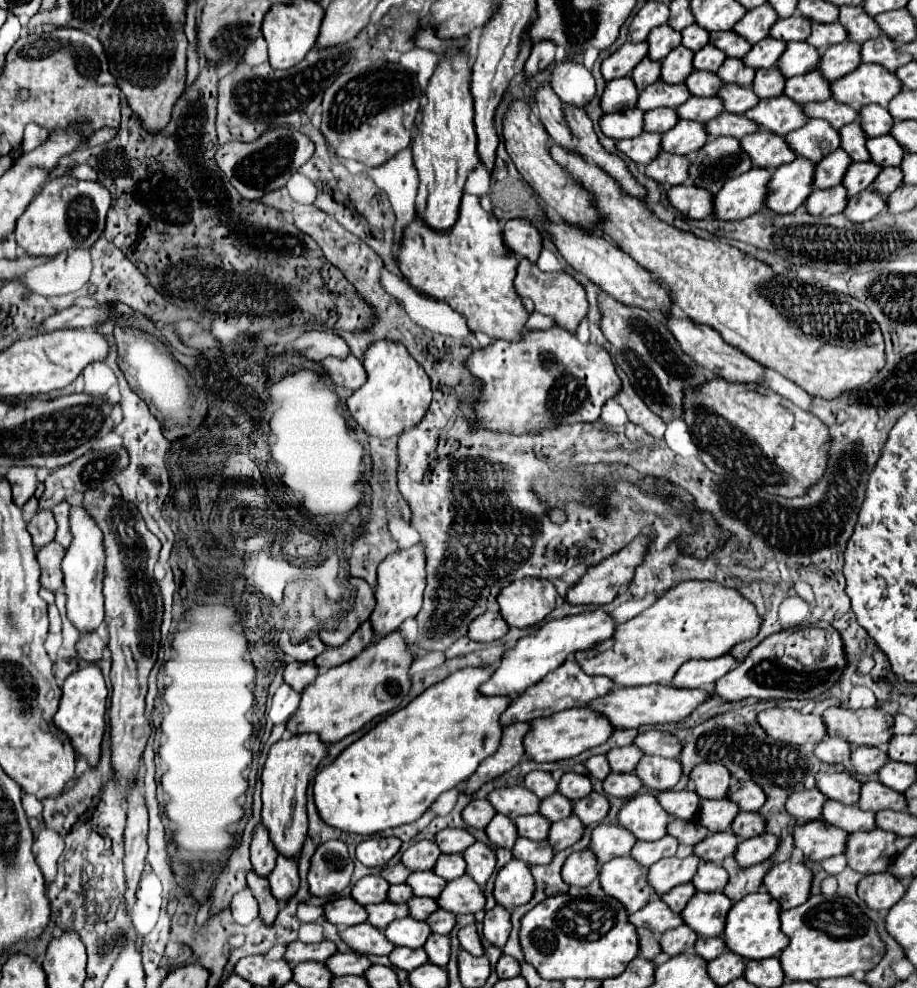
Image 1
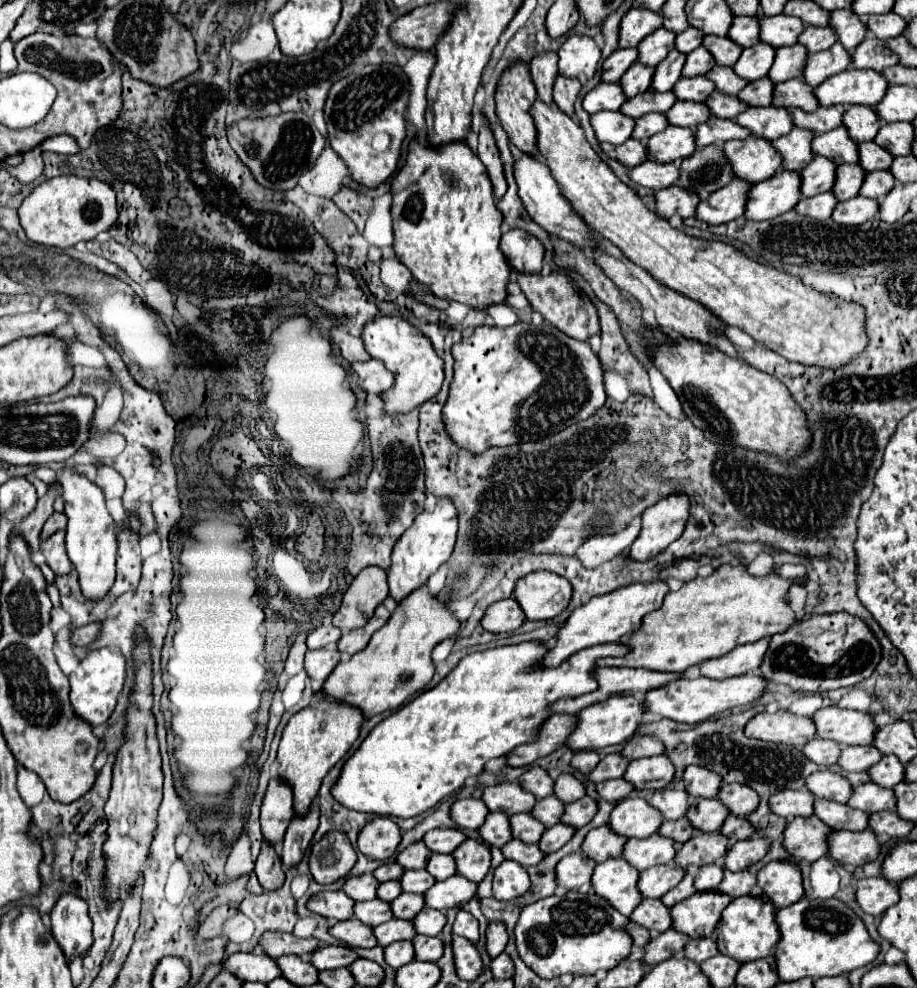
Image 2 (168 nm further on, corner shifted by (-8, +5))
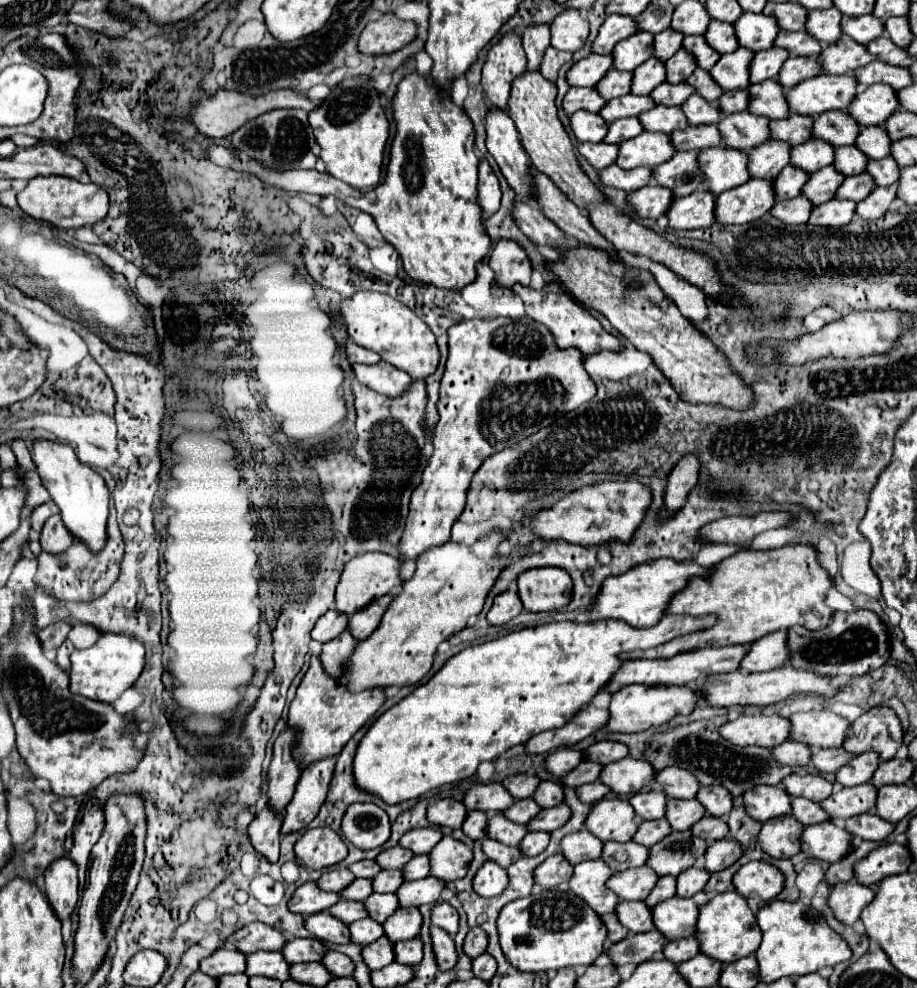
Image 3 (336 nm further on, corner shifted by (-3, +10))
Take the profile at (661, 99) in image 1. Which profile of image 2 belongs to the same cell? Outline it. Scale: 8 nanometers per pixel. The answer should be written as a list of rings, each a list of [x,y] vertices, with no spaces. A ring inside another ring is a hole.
[[[644,92],[640,96],[626,100],[626,104],[622,104],[620,112],[624,116],[640,118],[650,112],[668,112],[674,102],[676,102],[674,92]]]

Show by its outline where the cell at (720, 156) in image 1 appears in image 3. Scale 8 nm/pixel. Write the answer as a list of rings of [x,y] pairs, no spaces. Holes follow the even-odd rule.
[[[683,151],[675,153],[667,163],[661,163],[653,169],[653,179],[657,185],[667,187],[675,193],[675,197],[691,195],[699,191],[705,183],[705,175],[699,167],[699,151]]]

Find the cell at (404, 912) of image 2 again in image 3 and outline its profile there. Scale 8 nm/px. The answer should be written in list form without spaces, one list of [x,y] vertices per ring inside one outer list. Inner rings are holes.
[[[373,893],[369,899],[365,899],[365,907],[369,917],[385,923],[385,919],[389,919],[399,909],[399,899],[395,893]]]

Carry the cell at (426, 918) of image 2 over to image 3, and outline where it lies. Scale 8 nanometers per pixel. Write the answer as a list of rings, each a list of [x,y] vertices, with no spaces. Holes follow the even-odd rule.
[[[401,907],[383,923],[385,935],[393,943],[417,937],[421,931],[421,925],[423,925],[423,915],[419,913],[417,907]]]

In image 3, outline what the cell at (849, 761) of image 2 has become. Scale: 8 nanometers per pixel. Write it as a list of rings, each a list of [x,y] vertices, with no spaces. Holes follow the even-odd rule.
[[[833,747],[833,749],[819,749],[813,753],[811,761],[821,773],[837,773],[845,763],[849,763],[855,755],[845,751],[843,747]]]

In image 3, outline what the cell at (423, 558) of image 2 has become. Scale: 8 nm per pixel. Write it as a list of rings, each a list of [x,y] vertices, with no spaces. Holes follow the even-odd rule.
[[[527,315],[521,319],[469,319],[449,329],[449,359],[439,389],[439,421],[433,433],[433,455],[423,471],[421,485],[411,495],[407,525],[399,541],[403,563],[449,541],[451,525],[465,509],[467,487],[483,459],[509,447],[509,439],[525,439],[593,399],[597,389],[585,371],[583,359],[585,355],[581,355],[577,347],[557,347],[551,331]]]

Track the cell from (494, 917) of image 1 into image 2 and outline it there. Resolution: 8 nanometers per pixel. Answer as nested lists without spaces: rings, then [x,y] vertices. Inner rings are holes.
[[[490,922],[486,928],[486,952],[490,958],[496,958],[502,954],[504,946],[508,942],[508,934],[502,922]]]

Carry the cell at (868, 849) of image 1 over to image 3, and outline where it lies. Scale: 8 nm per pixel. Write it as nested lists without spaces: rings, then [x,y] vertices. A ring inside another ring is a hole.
[[[833,821],[805,827],[801,841],[807,857],[825,863],[841,861],[853,849],[853,835],[843,827],[835,825]]]

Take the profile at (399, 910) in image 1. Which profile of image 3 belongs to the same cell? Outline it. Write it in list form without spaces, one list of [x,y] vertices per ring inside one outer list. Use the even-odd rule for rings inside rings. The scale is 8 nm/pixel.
[[[339,899],[339,901],[329,909],[329,913],[335,915],[337,919],[341,919],[341,921],[347,923],[347,925],[353,923],[353,921],[359,921],[359,919],[369,917],[363,901],[349,901],[349,899]]]

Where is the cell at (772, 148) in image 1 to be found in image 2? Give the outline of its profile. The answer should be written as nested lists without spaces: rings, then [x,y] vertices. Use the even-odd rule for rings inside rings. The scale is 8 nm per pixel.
[[[748,136],[746,140],[730,140],[724,144],[724,154],[730,160],[734,178],[748,184],[758,184],[768,180],[780,168],[778,152],[766,140]]]

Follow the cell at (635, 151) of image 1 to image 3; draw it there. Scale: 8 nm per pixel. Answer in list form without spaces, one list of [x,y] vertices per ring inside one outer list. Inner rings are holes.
[[[581,143],[579,145],[579,153],[583,157],[589,159],[591,165],[595,165],[599,171],[613,165],[619,153],[619,145],[611,145],[611,143]]]

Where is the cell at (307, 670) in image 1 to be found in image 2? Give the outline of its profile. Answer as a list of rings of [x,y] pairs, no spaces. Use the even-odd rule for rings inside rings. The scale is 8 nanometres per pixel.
[[[334,644],[334,654],[332,654],[332,648],[328,646],[320,650],[310,650],[306,652],[306,672],[316,684],[322,684],[340,660],[342,660],[342,654],[336,650],[336,644]]]

